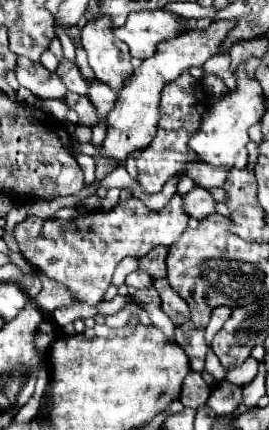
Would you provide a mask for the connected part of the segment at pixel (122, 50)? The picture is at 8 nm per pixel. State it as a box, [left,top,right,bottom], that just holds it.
[81,17,133,91]

